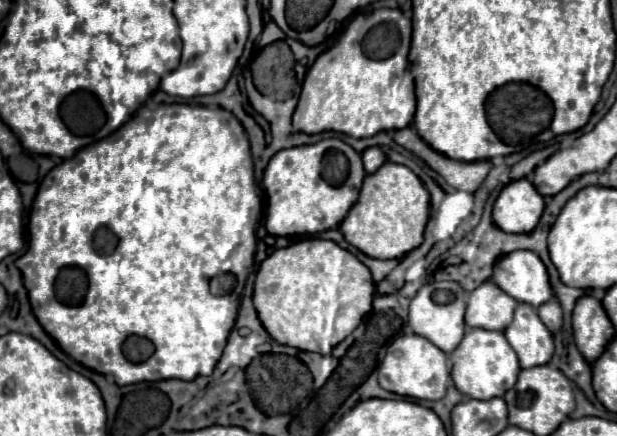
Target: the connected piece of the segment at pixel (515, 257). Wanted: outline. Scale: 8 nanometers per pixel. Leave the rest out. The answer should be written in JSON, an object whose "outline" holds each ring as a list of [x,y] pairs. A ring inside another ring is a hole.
{"outline":[[[511,252],[499,262],[503,272],[493,272],[493,282],[513,300],[539,308],[553,298],[549,276],[535,252]]]}

